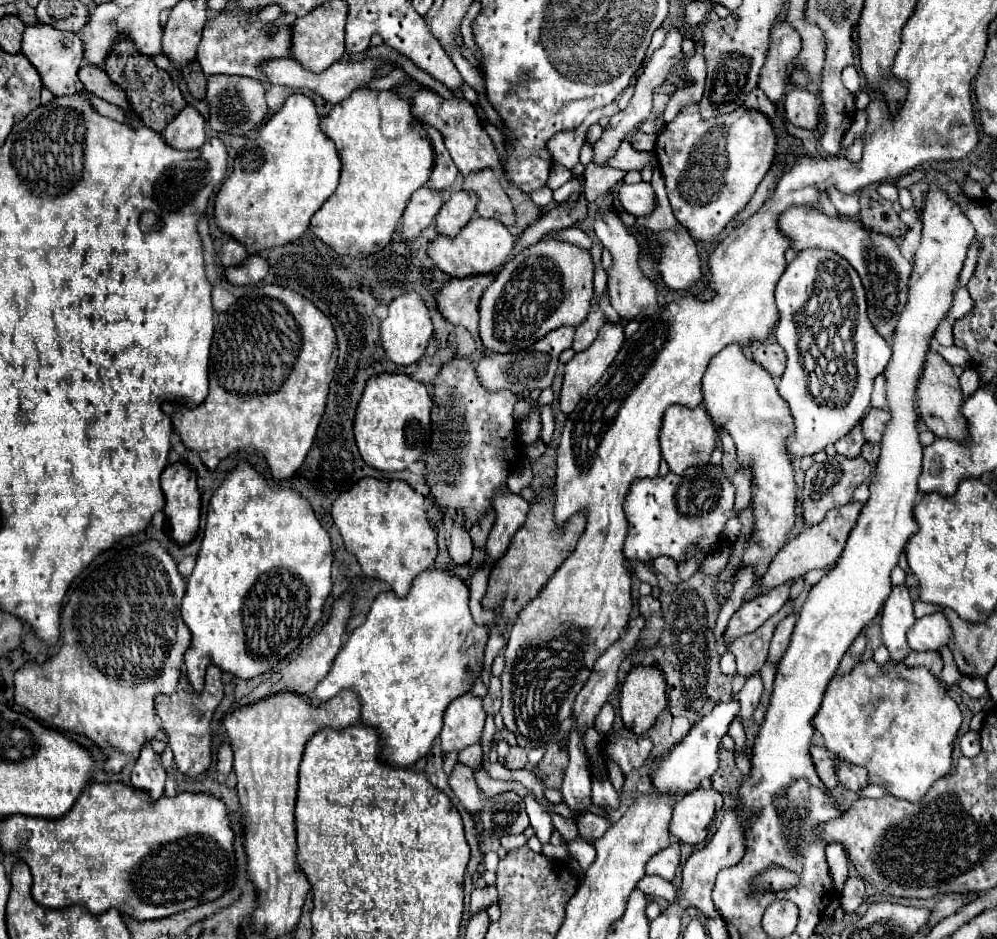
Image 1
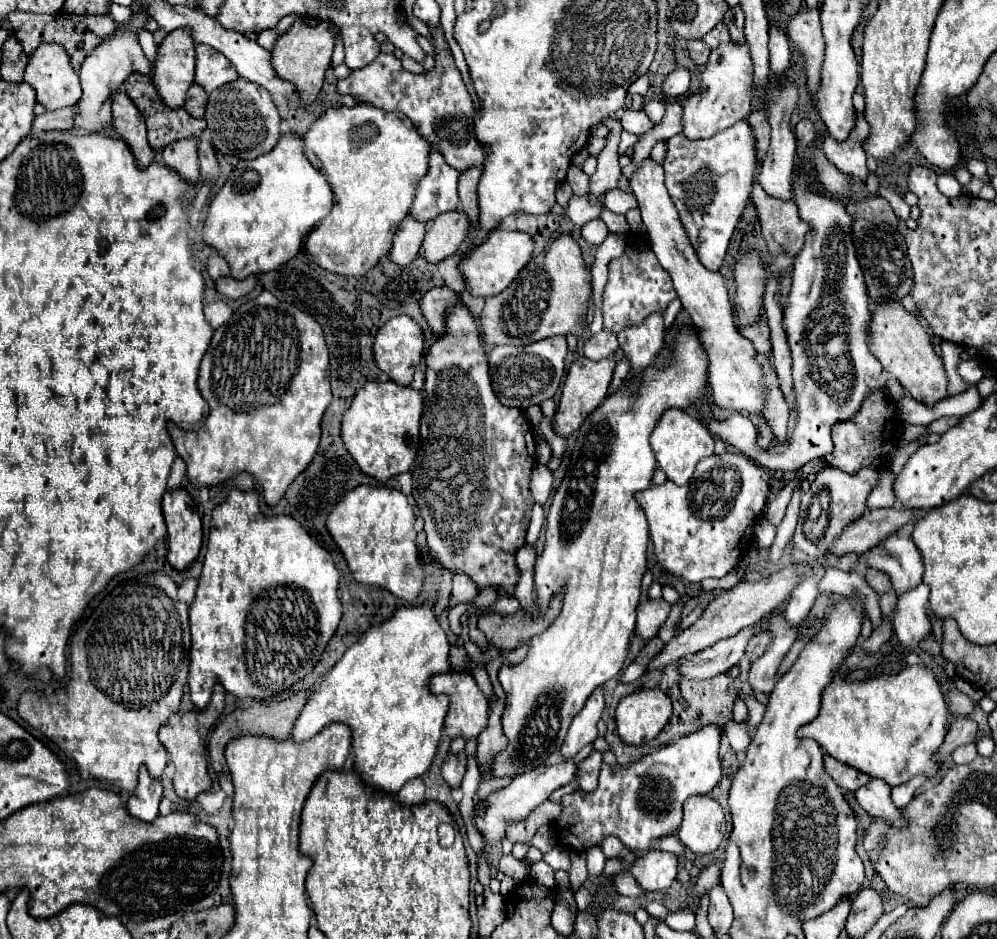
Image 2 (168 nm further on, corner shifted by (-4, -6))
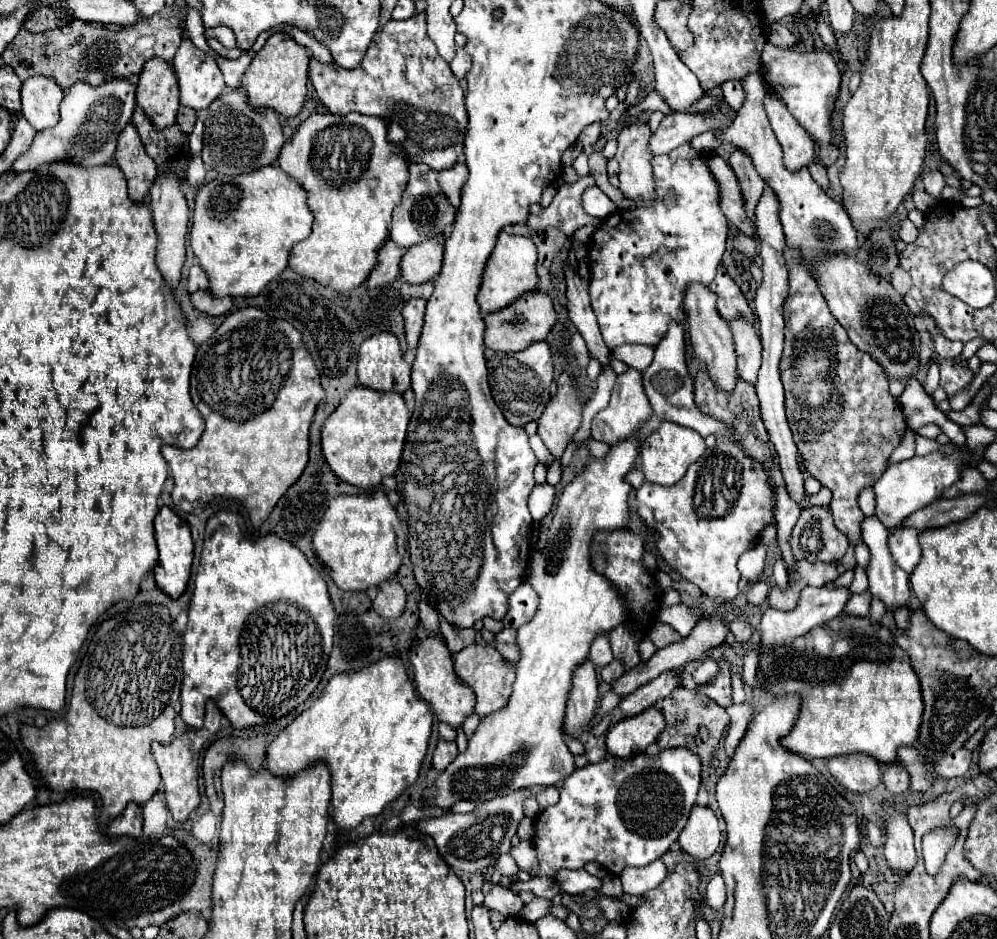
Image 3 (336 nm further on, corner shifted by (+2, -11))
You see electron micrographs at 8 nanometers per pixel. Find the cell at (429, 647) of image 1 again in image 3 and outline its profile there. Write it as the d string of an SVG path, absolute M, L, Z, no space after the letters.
M383 658L361 672L333 676L321 696L267 746L265 768L277 778L293 778L311 764L327 764L331 770L331 816L339 832L349 834L365 818L381 814L389 802L417 780L427 752L431 724L431 710L425 700L415 696L403 662L399 658Z

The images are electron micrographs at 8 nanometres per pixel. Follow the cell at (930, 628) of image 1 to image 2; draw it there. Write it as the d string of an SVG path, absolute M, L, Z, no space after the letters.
M919 585L917 589L901 595L897 599L897 611L895 611L895 635L899 637L901 645L909 651L917 649L921 641L929 639L933 635L931 621L925 615L925 609L929 607L929 587Z

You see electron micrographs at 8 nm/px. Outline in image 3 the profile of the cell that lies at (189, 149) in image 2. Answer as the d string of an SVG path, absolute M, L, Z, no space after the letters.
M161 176L155 180L151 188L151 214L153 214L153 224L159 238L157 268L163 274L163 280L175 292L181 278L181 268L185 262L185 236L187 236L187 226L189 226L189 208L181 190L181 182L177 178Z

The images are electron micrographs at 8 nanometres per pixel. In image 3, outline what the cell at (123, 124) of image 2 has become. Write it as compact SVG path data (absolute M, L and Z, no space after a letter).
M127 124L123 134L119 136L115 160L129 184L129 198L135 204L147 202L151 182L155 182L155 178L157 178L157 166L147 156L133 124Z

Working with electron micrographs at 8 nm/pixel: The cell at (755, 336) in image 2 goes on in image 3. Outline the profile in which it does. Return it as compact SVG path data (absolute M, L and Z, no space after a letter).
M723 264L717 270L715 280L709 284L709 290L717 294L717 312L721 314L721 318L733 320L737 316L745 316L749 322L755 322L755 316L753 316L745 296L741 294L739 286L729 278Z

